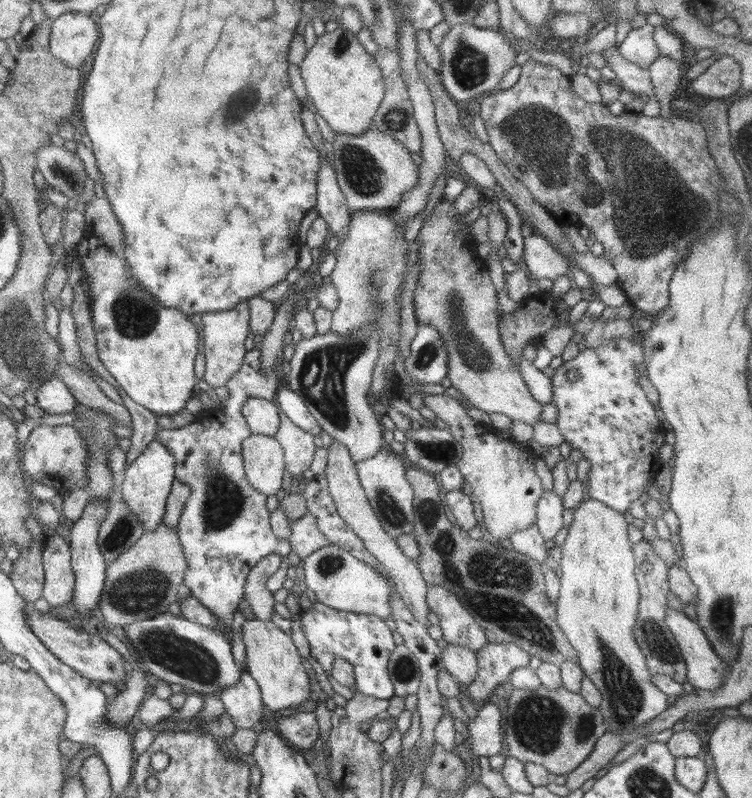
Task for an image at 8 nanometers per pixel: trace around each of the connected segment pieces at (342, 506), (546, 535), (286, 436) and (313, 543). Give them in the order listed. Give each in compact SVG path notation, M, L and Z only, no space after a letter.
M336 439L327 448L327 467L325 475L329 486L329 493L332 495L338 514L344 519L344 523L362 540L366 550L375 560L382 564L382 568L388 572L395 582L395 588L400 593L400 598L410 614L414 615L426 628L431 623L426 619L430 612L427 602L427 585L416 565L415 560L406 557L401 551L397 542L382 528L378 517L374 514L363 486L361 485L355 462L350 456L350 451Z
M552 490L544 491L536 505L536 524L541 536L548 541L554 541L555 536L564 528L562 520L563 502Z
M283 412L279 414L279 427L274 437L283 448L285 469L298 481L311 467L317 449L314 435L296 426Z
M306 513L298 520L291 522L290 539L288 540L291 552L294 552L301 561L296 567L296 581L304 581L302 561L310 557L316 550L328 546L329 542L324 538L324 534L318 530L316 517L310 513Z

